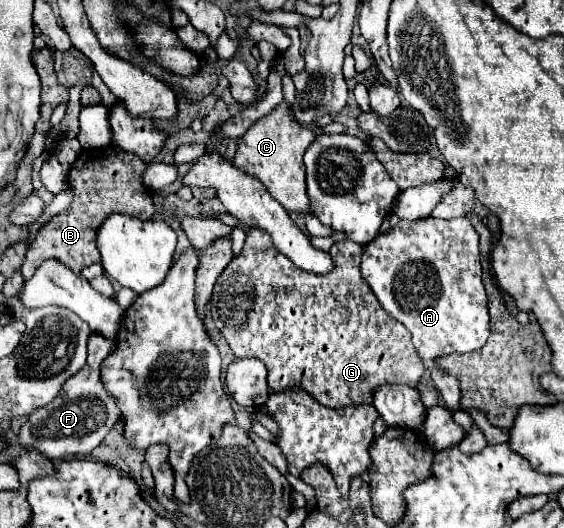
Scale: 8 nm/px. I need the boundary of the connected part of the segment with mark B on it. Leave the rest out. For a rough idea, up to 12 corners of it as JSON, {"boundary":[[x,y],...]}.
{"boundary":[[115,145],[85,149],[69,171],[75,199],[27,249],[29,279],[49,257],[75,273],[101,261],[113,213],[151,219],[145,163]]}

